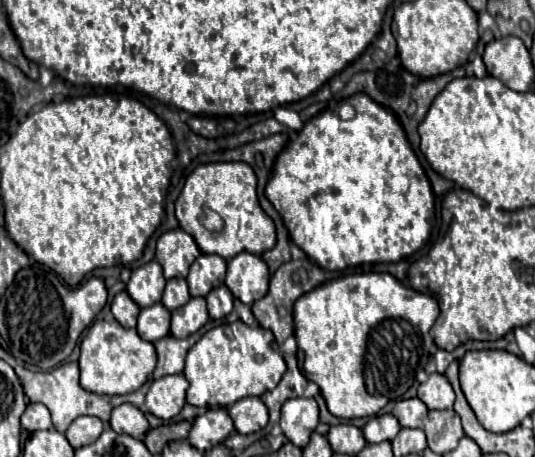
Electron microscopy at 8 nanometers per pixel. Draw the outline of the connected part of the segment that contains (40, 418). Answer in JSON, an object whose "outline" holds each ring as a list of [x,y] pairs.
{"outline":[[[28,404],[22,414],[22,428],[30,432],[52,428],[52,418],[48,408],[44,404]]]}

